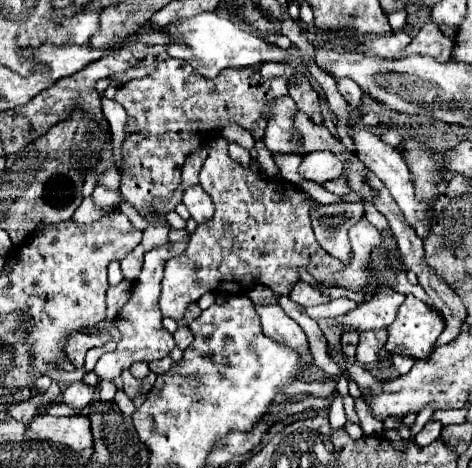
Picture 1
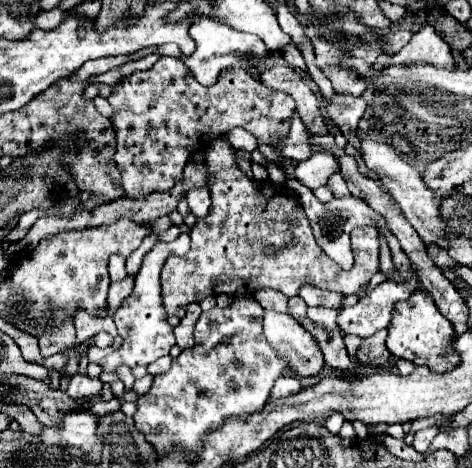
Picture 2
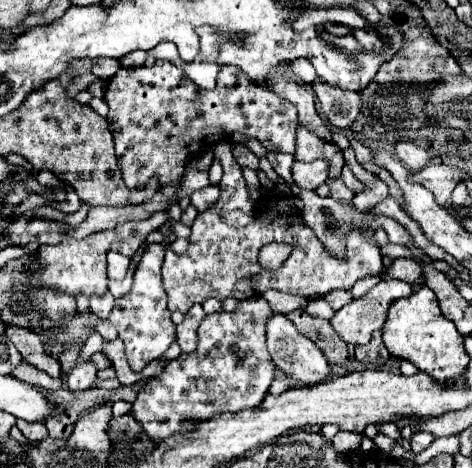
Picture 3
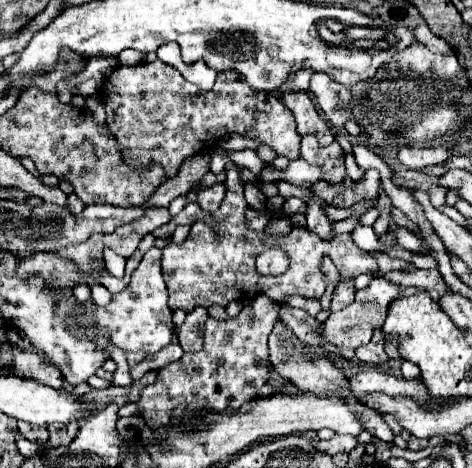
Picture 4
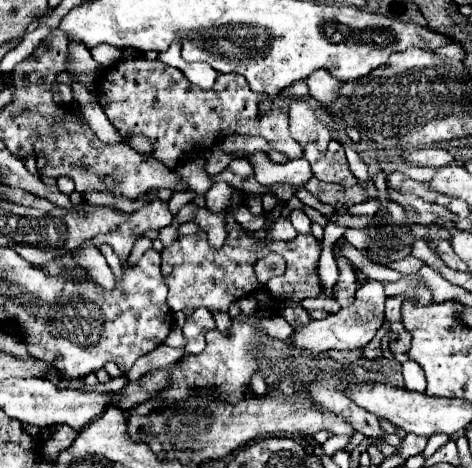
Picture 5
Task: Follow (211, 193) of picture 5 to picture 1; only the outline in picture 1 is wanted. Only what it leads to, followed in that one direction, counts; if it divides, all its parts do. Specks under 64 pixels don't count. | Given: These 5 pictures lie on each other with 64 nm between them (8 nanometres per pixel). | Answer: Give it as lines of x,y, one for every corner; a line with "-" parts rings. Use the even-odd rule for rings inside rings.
200,184
196,186
188,186
184,190
184,200
182,200
190,212
190,216
198,222
204,224
206,220
212,218
214,214
214,204
210,200
210,196
204,192
204,188

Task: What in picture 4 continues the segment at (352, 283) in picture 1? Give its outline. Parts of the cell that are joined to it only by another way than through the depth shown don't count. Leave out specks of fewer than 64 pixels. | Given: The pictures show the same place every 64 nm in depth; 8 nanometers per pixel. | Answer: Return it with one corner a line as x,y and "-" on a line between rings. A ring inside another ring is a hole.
230,160
226,162
224,186
226,186
226,196
220,208
210,214
214,226
206,224
204,220
196,220
192,224
188,238
182,244
168,244
162,250
162,274
170,294
168,300
170,310
180,308
184,312
190,312
194,306
210,306
210,304
226,306
230,300
248,302
258,294
266,294
276,302
284,300
290,294
320,298
328,286
320,266
324,258
330,258
336,264
340,272
340,282
354,280
360,274
372,274
378,270
376,256
372,252
358,248
352,240
351,233
343,233
335,236
330,242
324,242
314,232
308,232
308,228
298,228
298,226
294,226
284,236
268,236
266,232
252,230
246,224
246,210
250,206
246,204
244,198
240,172
236,164
-
268,246
280,246
288,252
290,266
280,276
262,276
260,272
256,272
254,260
260,254
260,248
268,248

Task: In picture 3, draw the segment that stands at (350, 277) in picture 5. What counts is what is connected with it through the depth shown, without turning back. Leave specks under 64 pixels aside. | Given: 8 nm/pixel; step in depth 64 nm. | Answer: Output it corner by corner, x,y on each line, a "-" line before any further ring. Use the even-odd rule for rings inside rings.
336,290
336,292
328,292
322,296
324,302
328,302
328,306
332,310
340,310
342,306
350,304
352,302
352,294
350,292
344,292
344,290

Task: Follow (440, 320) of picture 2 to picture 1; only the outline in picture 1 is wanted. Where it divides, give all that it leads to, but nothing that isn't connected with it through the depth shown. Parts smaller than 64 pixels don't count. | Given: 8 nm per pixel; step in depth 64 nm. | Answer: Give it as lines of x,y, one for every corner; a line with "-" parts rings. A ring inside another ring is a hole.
408,294
398,308
396,320
388,326
386,350
390,354
408,354
416,360
428,358
432,354
434,340
442,330
444,320
438,312

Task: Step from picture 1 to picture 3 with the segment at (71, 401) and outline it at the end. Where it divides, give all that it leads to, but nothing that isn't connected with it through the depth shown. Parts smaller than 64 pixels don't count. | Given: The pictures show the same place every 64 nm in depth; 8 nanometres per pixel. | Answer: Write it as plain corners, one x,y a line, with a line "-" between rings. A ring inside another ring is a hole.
78,358
76,368
66,378
66,382
68,382
70,392
84,392
84,390
96,388
96,368
94,368
94,364

